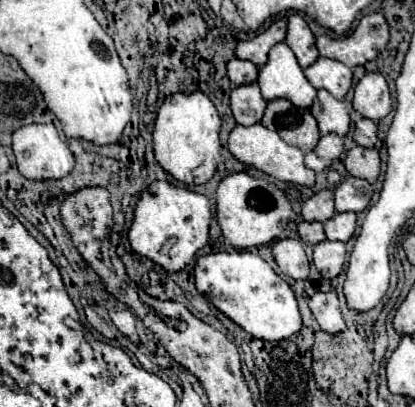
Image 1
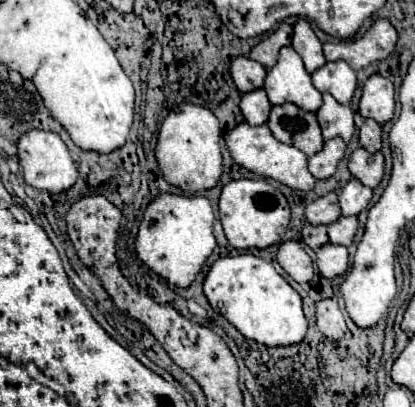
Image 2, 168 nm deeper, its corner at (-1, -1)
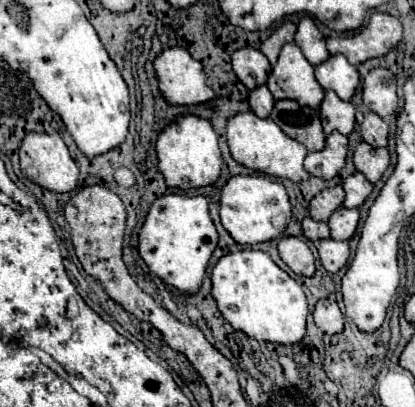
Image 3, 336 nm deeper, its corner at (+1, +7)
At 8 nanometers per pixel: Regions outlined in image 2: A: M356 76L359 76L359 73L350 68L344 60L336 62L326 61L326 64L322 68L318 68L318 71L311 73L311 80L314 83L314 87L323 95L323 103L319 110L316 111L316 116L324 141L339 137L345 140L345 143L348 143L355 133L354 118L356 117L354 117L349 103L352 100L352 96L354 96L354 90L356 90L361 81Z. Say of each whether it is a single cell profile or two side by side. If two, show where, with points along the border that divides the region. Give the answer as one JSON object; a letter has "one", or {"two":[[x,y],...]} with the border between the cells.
{"A":{"two":[[323,95],[328,92],[340,103],[348,105]]}}

